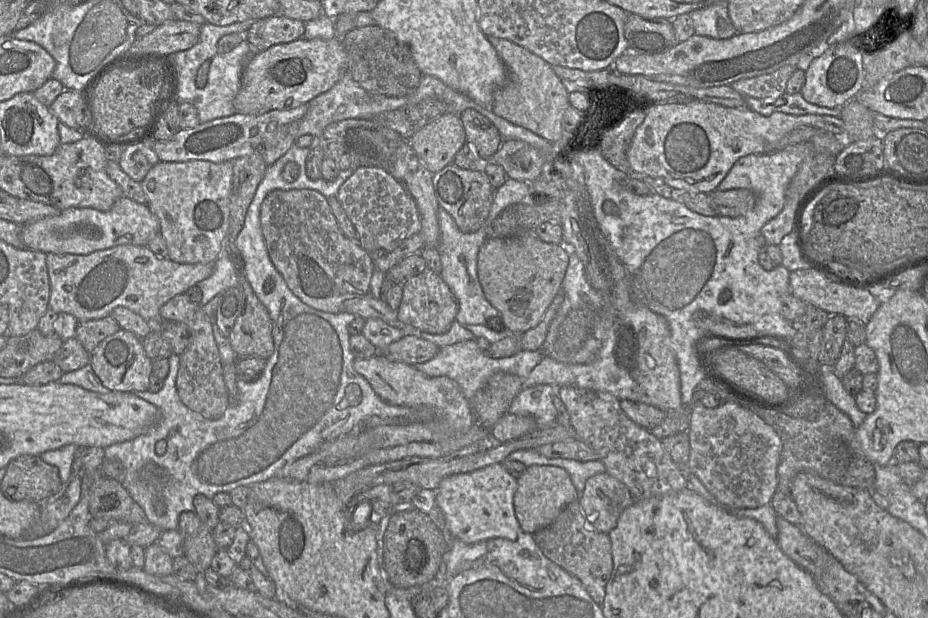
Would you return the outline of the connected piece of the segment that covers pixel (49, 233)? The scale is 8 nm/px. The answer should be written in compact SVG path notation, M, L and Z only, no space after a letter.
M121 196L108 211L68 208L57 215L22 225L22 241L31 250L86 255L123 244L147 246L148 241L159 232L159 220L146 204Z

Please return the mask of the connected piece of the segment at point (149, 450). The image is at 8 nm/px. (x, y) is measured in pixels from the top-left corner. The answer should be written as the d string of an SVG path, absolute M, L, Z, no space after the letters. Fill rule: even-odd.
M293 145L287 153L267 167L248 207L244 225L235 240L236 254L242 262L240 267L243 269L243 276L250 283L258 299L267 308L273 323L274 350L266 360L266 365L261 374L251 382L237 378L238 401L230 403L219 418L207 419L189 409L180 400L175 383L180 355L172 353L168 358L168 374L158 392L153 393L149 390L132 392L157 407L157 419L143 434L136 438L104 448L106 459L118 460L125 468L125 479L121 483L123 487L143 509L148 522L163 531L177 530L182 512L195 512L193 499L197 494L203 494L212 499L219 492L229 493L238 486L248 486L266 481L277 476L288 464L315 451L324 442L363 429L364 421L370 416L376 415L385 419L403 420L405 422L436 419L436 415L432 415L432 411L428 408L399 406L382 400L366 378L354 369L356 358L350 350L348 325L356 316L345 311L338 313L323 312L306 305L289 289L269 257L260 223L260 208L264 198L274 190L302 189L317 191L325 198L334 197L337 195L340 186L355 170L351 167L348 170L339 171L338 176L333 181L326 181L323 178L311 180L306 174L306 160L309 153L310 148L300 148ZM290 162L297 164L298 175L293 181L285 181L282 177L282 171L284 166ZM161 440L166 442L166 449L163 454L157 454L155 445ZM148 463L162 466L170 473L170 480L163 490L163 498L166 504L164 514L156 512L149 492L143 487L143 482L139 479L140 470Z

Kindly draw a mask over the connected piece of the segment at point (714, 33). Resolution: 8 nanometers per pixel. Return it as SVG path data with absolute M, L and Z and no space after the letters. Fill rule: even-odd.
M719 1L708 7L693 10L688 14L693 21L696 35L712 39L728 39L737 33L728 14L727 1ZM719 19L723 19L727 23L727 29L724 32L719 32L717 29Z

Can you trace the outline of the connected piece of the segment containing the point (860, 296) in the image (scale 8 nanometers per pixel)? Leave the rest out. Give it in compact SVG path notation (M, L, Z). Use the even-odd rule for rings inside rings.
M807 268L790 272L790 292L800 300L813 304L829 314L841 314L845 317L857 317L865 325L877 311L881 303L868 289L848 287L835 282L823 273Z

